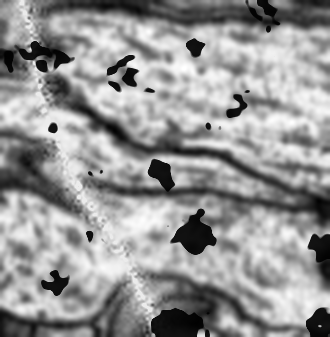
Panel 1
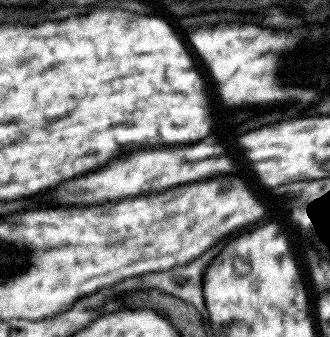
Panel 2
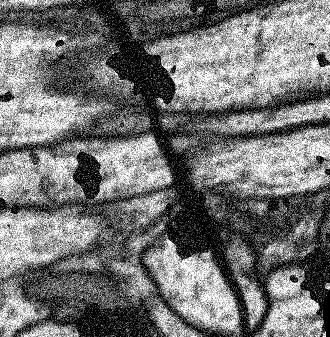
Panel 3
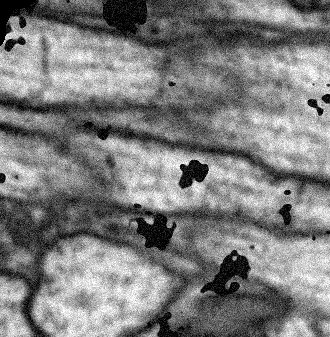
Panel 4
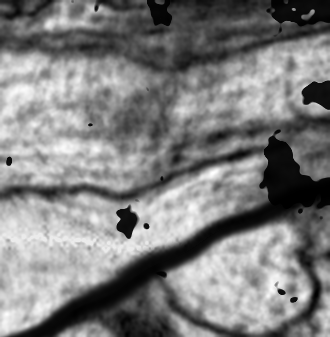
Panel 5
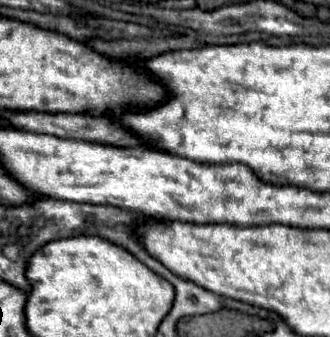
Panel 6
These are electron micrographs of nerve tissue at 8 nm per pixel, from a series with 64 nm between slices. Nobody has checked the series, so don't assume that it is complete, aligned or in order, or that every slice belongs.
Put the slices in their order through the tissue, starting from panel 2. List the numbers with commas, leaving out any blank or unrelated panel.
2, 1, 6, 5, 4, 3

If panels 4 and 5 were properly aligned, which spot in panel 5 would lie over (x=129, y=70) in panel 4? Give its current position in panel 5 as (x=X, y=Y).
(x=191, y=104)

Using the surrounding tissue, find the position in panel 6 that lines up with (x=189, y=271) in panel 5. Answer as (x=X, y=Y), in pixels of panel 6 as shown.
(x=144, y=302)

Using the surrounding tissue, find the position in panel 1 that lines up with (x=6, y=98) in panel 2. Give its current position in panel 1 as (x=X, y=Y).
(x=322, y=104)

